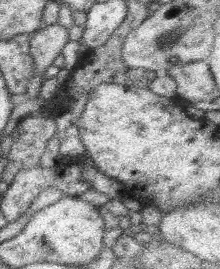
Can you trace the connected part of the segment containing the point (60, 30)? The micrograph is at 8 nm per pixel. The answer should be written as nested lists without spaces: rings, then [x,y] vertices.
[[[55,23],[32,34],[30,55],[34,59],[35,73],[31,76],[27,86],[26,96],[39,96],[40,87],[44,81],[43,74],[48,66],[52,66],[59,54],[64,54],[65,45],[69,42],[68,29]]]

